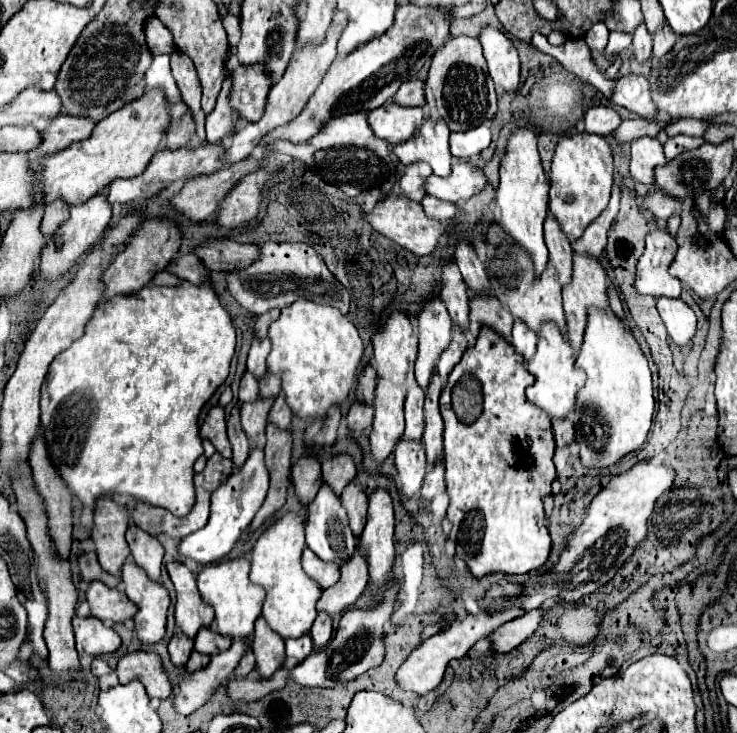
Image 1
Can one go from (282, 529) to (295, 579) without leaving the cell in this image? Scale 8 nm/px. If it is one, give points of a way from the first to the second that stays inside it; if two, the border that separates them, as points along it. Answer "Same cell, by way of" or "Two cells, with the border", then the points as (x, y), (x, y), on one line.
Same cell, by way of (279, 558)

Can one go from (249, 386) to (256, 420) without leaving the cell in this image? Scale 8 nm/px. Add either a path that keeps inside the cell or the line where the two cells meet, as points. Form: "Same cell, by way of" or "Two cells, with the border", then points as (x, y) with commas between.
Two cells, with the border (241, 404), (250, 402), (251, 400), (256, 400), (259, 396)

